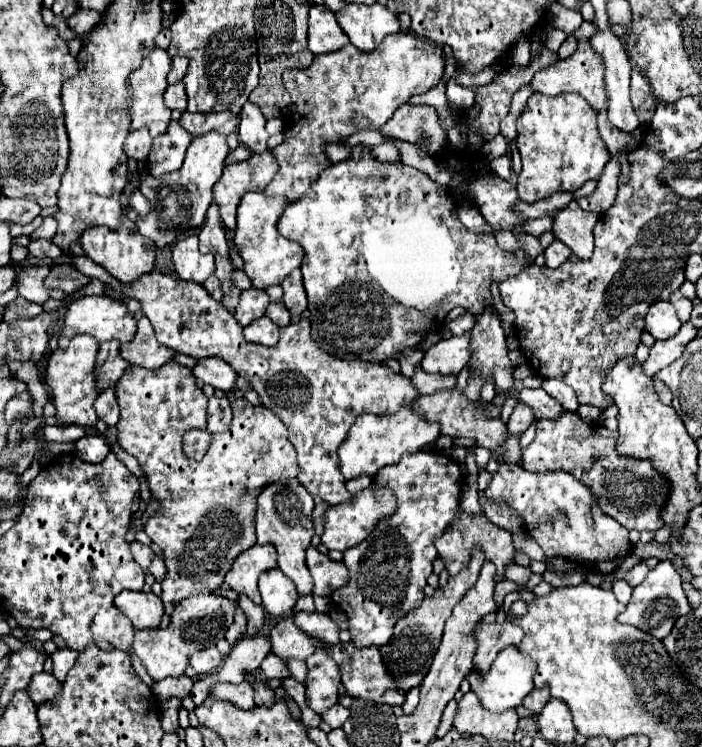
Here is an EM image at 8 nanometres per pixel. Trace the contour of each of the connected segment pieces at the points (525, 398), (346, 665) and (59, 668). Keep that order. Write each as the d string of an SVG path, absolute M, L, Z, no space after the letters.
M522 389L520 401L532 407L536 419L556 421L564 413L564 407L554 397L550 397L544 389Z
M318 639L318 646L323 646L329 655L338 663L340 675L342 675L342 685L346 687L348 695L354 699L368 699L368 701L378 701L378 703L388 703L388 705L404 705L406 693L398 689L396 679L392 679L392 673L382 661L382 655L378 647L368 647L368 649L356 649L352 643L338 643L330 645Z
M58 649L54 655L52 655L52 663L54 663L54 671L52 675L58 679L58 681L64 681L68 671L72 669L72 665L76 663L76 657L78 653L72 651L72 649Z

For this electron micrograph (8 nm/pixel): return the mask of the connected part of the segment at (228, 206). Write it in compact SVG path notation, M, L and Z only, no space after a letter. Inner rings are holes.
M270 151L256 153L248 161L224 167L220 181L214 185L214 201L228 229L236 229L236 207L244 193L264 191L276 173L276 159Z

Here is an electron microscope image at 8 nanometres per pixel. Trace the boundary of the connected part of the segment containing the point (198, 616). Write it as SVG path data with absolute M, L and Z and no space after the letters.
M200 593L186 597L176 605L170 625L166 629L136 631L132 653L140 657L142 665L146 667L148 675L154 681L160 681L164 677L180 677L190 665L192 653L214 647L220 639L224 639L228 625L232 623L232 617L234 617L234 605L226 597L216 597L214 593Z

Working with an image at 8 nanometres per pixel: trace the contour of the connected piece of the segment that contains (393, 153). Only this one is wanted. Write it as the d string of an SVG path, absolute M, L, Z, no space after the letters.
M382 143L382 145L376 145L370 149L372 157L382 161L382 163L392 163L392 165L400 165L402 159L400 159L400 151L396 145L392 143Z

